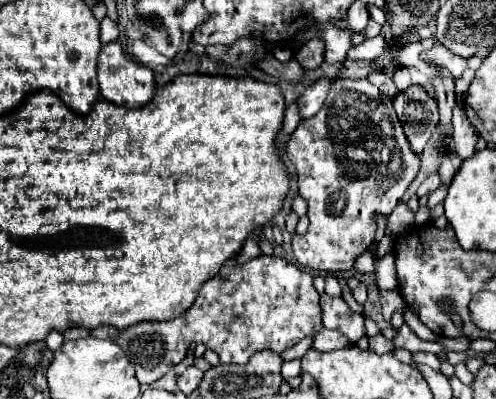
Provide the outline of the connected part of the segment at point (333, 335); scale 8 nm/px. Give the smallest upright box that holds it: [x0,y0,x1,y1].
[312,329,352,351]

